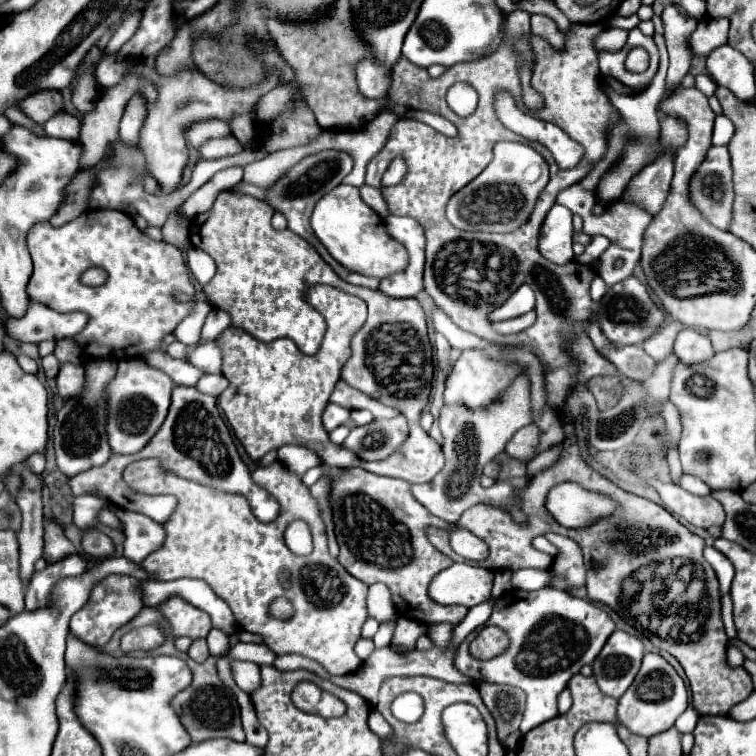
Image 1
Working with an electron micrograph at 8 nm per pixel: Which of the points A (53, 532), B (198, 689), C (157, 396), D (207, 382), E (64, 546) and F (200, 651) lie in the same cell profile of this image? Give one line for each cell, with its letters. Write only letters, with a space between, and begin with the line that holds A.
A E
B
C
D
F

